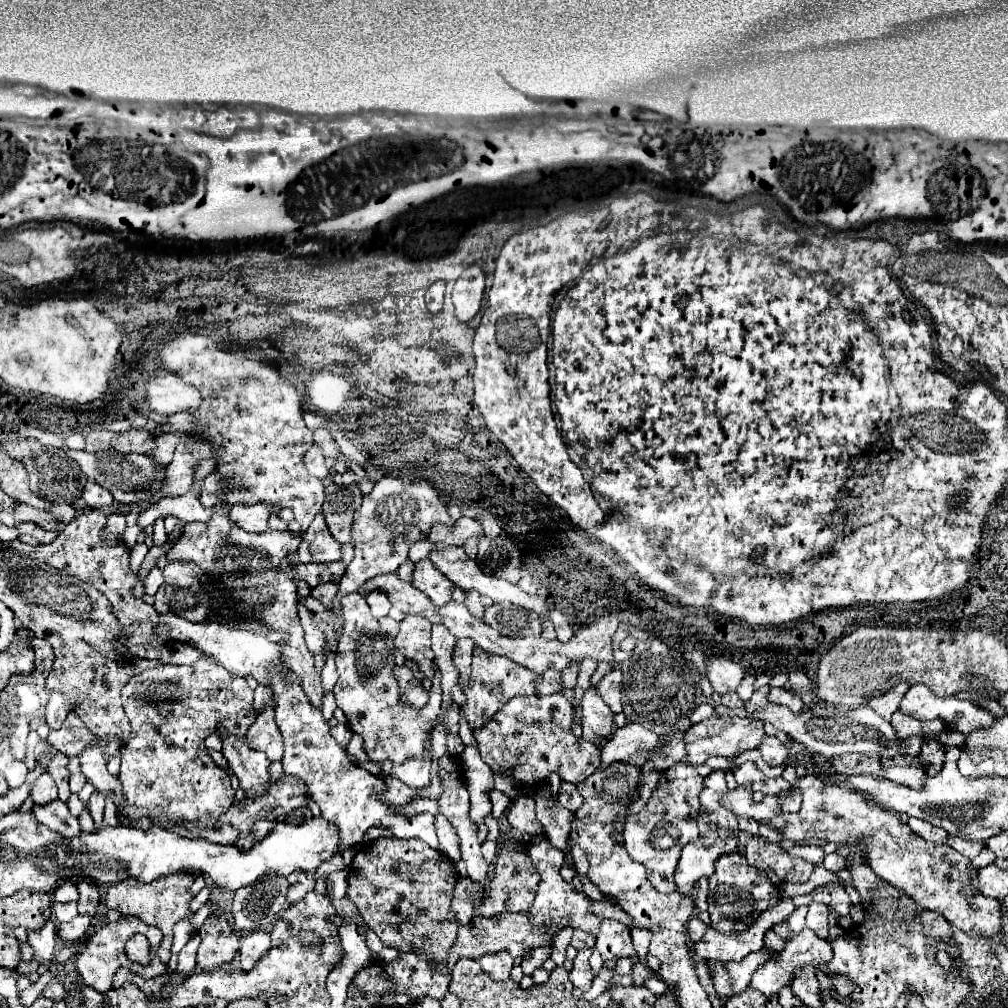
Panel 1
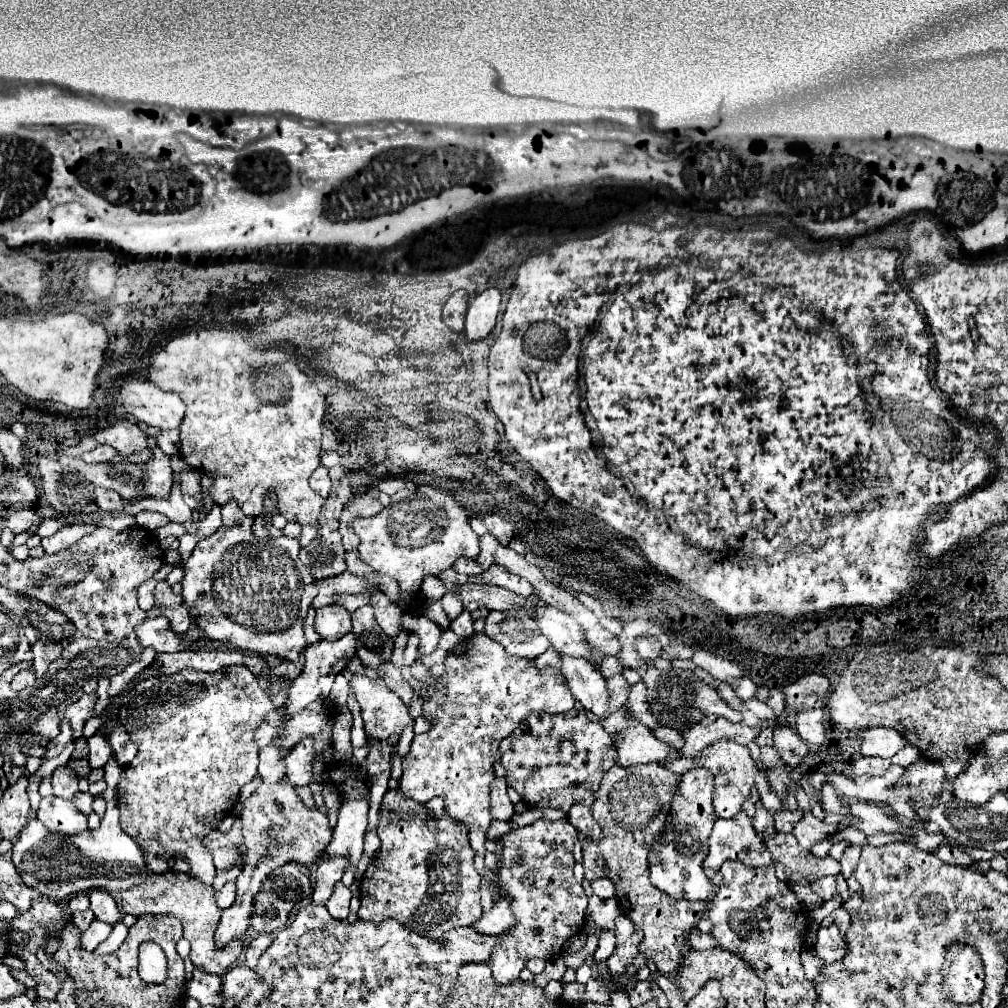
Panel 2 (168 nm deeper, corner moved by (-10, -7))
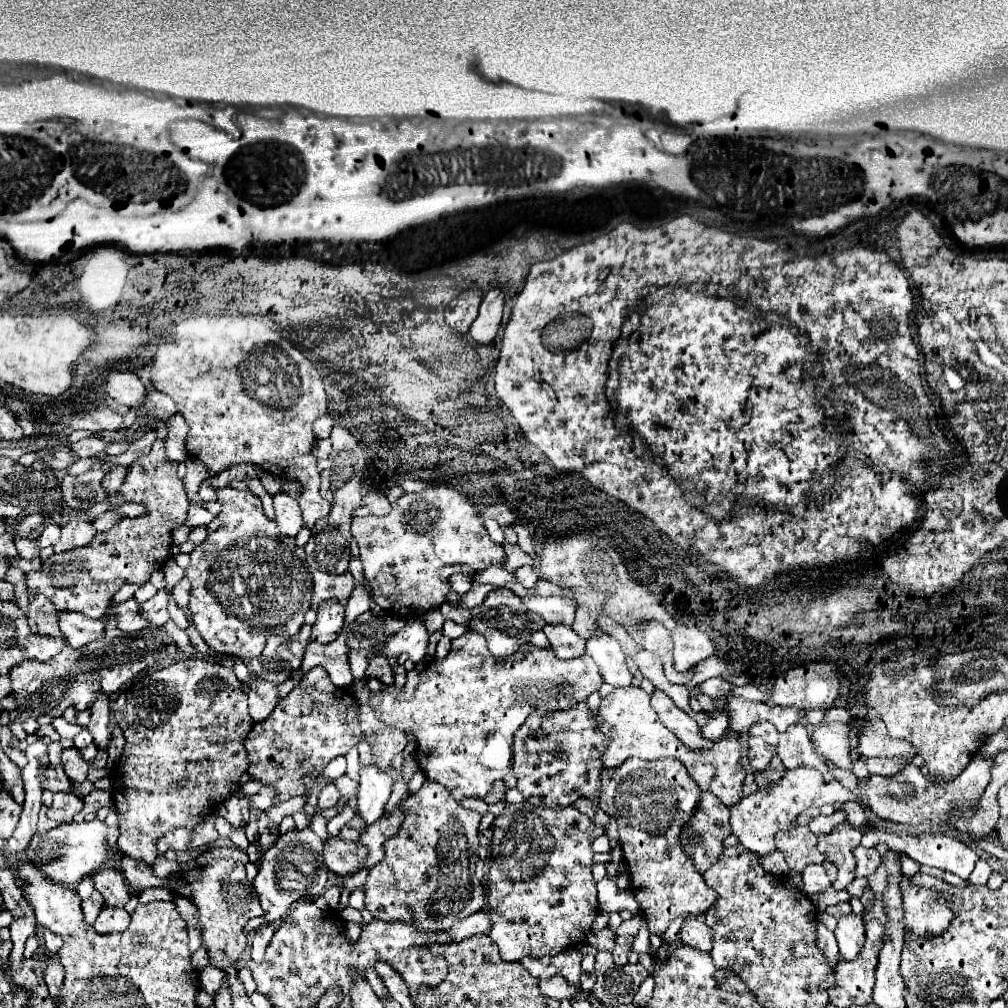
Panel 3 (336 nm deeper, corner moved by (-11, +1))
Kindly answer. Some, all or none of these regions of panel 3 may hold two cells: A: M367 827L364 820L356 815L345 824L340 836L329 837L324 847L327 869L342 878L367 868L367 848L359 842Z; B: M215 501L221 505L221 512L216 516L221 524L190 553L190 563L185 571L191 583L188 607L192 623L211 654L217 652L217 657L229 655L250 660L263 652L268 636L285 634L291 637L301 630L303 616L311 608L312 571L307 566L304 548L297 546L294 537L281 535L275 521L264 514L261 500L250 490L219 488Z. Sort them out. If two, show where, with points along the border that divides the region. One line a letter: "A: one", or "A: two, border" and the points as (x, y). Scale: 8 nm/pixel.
A: one
B: one

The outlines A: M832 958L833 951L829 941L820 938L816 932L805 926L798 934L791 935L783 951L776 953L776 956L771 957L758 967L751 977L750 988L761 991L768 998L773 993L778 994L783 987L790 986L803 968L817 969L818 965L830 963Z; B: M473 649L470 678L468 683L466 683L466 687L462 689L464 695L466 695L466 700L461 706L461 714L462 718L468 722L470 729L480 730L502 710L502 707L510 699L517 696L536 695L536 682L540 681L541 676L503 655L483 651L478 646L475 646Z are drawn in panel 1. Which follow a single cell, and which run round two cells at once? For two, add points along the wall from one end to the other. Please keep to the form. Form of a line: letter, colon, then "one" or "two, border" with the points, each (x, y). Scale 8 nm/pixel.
A: one
B: one

